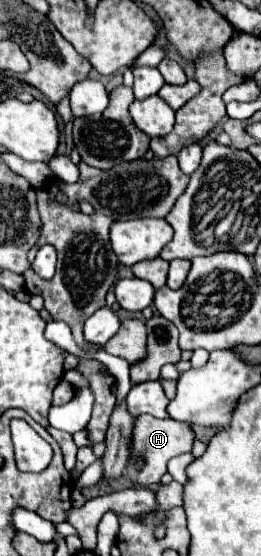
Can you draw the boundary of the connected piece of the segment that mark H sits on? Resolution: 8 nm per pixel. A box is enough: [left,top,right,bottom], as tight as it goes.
[126,415,194,485]

